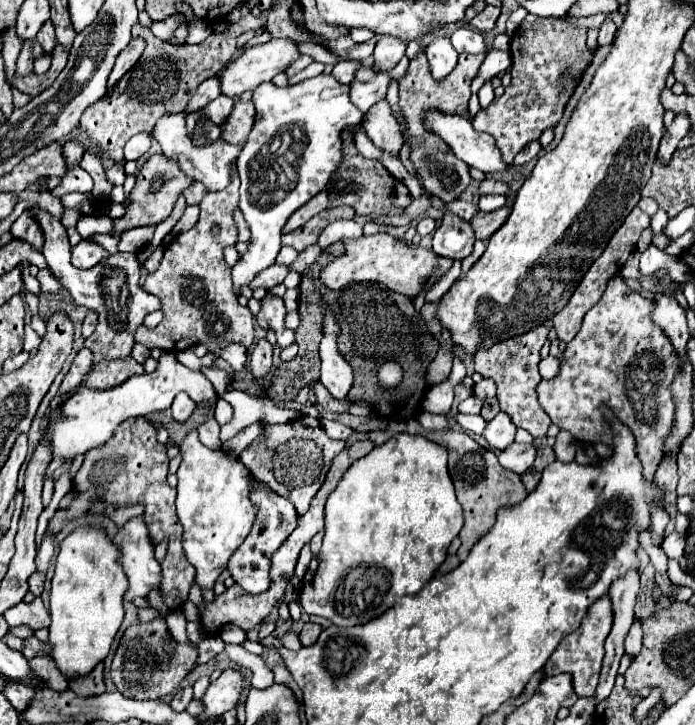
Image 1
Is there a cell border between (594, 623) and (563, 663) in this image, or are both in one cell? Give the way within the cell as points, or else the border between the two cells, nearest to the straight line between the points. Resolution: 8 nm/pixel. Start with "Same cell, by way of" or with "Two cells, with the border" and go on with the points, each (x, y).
Same cell, by way of (568, 661)

